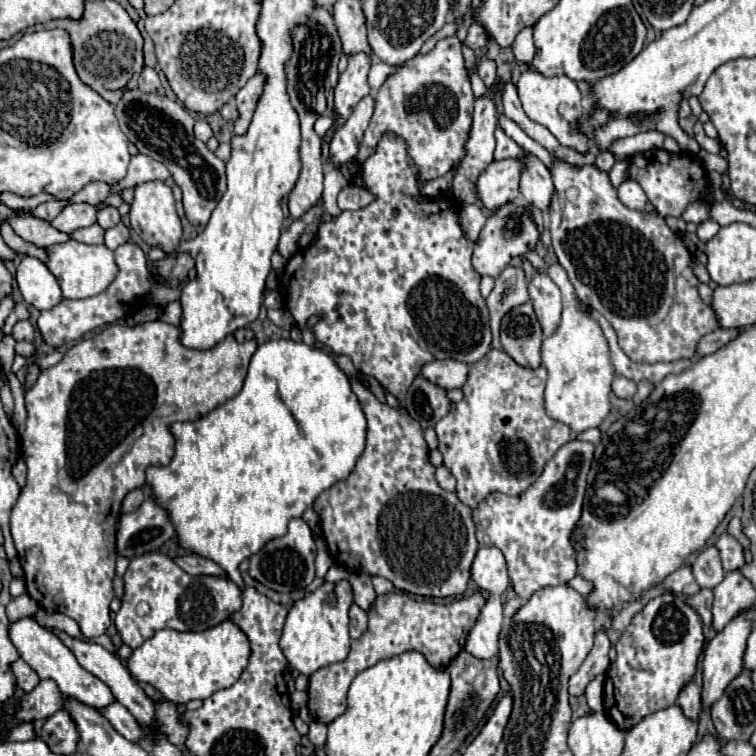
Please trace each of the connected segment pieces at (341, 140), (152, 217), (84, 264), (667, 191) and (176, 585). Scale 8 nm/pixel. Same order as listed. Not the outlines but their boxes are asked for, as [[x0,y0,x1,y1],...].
[[331,95,375,167],[129,181,183,255],[45,241,117,299],[629,149,707,217],[115,553,241,647]]

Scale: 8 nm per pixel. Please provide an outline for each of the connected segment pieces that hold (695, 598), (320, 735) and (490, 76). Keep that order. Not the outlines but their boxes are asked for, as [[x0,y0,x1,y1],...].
[[687,589,713,625],[307,721,327,747],[477,59,495,89]]

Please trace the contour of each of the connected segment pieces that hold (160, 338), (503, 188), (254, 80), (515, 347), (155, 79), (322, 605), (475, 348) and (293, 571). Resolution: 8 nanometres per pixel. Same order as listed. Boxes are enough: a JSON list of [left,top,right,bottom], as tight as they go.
[[11,321,257,639],[475,161,519,211],[235,73,267,135],[501,303,543,369],[139,67,159,93],[281,581,353,675],[281,135,491,401],[249,519,315,593]]

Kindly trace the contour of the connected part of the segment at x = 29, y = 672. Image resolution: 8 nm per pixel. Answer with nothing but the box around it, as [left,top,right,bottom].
[13,659,41,691]

